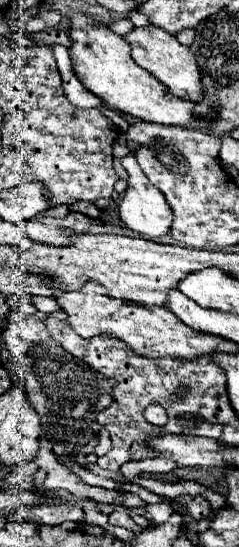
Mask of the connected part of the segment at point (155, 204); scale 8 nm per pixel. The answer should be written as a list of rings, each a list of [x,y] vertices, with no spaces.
[[[134,155],[122,157],[122,165],[128,171],[128,189],[126,189],[124,197],[118,203],[118,213],[120,213],[122,223],[126,227],[146,235],[148,239],[156,239],[156,237],[166,235],[170,231],[170,225],[172,225],[172,211],[170,211],[164,195],[150,183],[144,171],[140,169],[140,165],[136,163]]]

